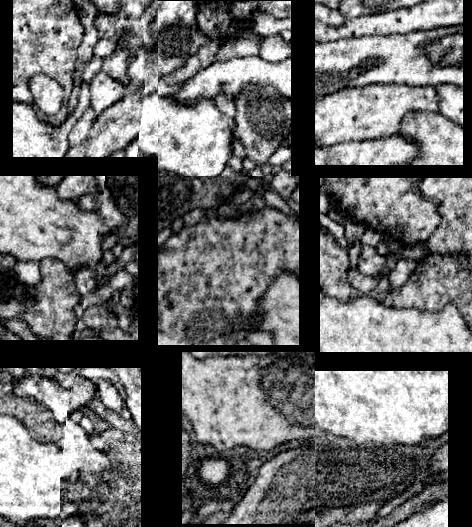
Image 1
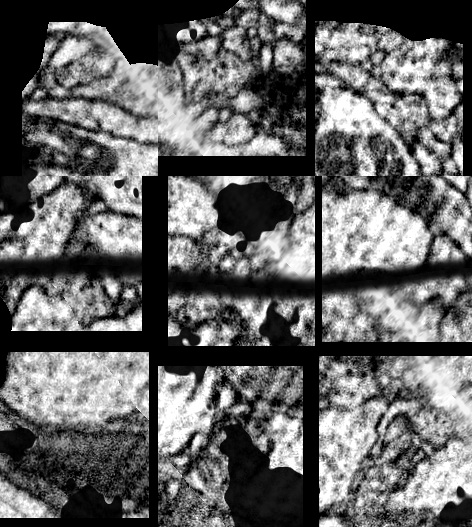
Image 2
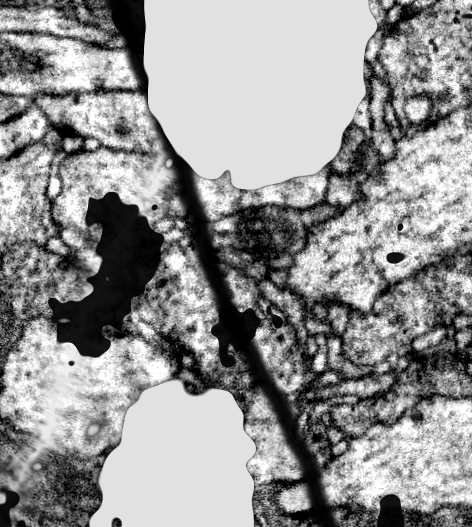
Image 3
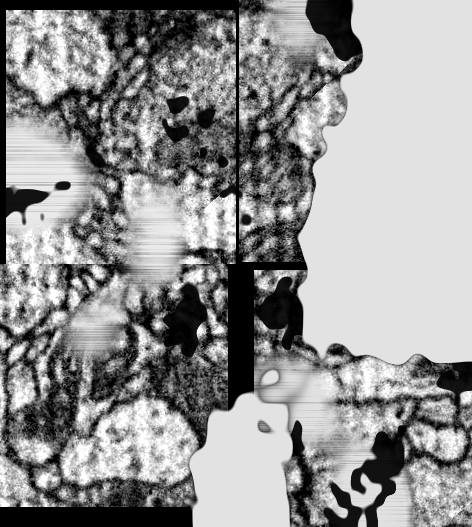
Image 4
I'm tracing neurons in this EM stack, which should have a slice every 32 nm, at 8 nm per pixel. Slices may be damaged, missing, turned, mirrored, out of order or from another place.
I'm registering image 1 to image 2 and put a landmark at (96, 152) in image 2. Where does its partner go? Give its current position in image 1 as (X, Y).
(447, 46)

